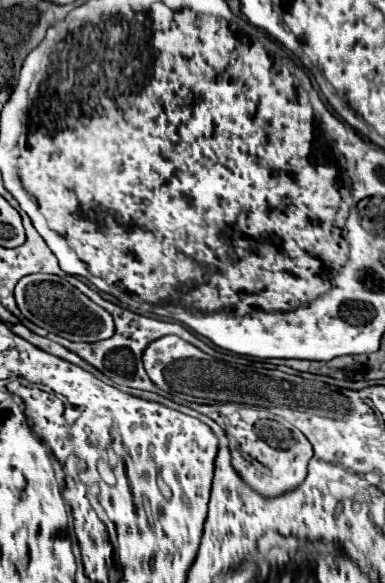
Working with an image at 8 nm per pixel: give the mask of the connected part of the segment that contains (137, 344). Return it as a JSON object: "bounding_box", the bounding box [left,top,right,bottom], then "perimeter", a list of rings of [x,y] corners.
{"bounding_box":[66,295,224,391],"perimeter":[[[98,295],[96,303],[100,307],[104,307],[112,317],[114,317],[114,323],[116,323],[116,333],[112,339],[106,339],[106,341],[98,341],[98,343],[70,343],[66,341],[66,349],[74,351],[76,355],[80,355],[84,361],[88,361],[90,365],[94,365],[98,371],[102,371],[106,377],[110,377],[110,381],[118,387],[134,387],[134,389],[146,389],[146,391],[156,391],[154,383],[150,383],[144,367],[142,367],[142,351],[144,347],[148,347],[152,341],[156,341],[158,337],[164,337],[164,335],[178,335],[182,337],[184,341],[200,347],[204,353],[212,356],[215,359],[221,360],[224,354],[218,352],[212,347],[212,345],[206,345],[202,339],[198,339],[196,334],[190,331],[186,327],[182,327],[181,323],[172,323],[172,321],[162,321],[162,319],[152,319],[152,317],[144,317],[144,315],[138,315],[130,309],[124,309],[124,307],[118,307],[106,299],[102,299]]]}

